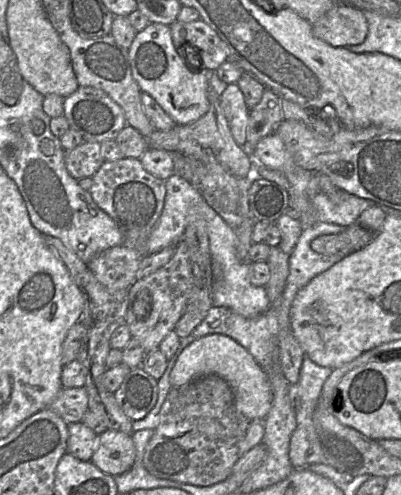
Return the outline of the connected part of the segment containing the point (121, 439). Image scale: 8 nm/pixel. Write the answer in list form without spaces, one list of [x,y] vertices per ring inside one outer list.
[[[106,430],[98,435],[91,462],[103,473],[116,476],[134,464],[136,450],[132,435]]]

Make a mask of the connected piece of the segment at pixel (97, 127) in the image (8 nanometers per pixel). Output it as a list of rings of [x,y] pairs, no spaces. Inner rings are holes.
[[[80,86],[64,98],[64,113],[70,128],[77,130],[84,141],[115,140],[127,125],[122,108],[104,91]]]

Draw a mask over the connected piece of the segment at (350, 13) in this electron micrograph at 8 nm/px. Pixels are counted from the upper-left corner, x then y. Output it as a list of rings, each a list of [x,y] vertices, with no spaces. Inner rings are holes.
[[[337,3],[311,25],[314,36],[334,47],[359,45],[368,34],[364,12],[347,4]]]

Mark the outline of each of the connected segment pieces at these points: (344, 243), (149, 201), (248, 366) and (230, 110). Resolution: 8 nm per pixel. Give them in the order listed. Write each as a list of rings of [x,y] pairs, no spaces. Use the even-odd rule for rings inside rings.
[[[355,222],[337,234],[317,237],[313,240],[311,247],[322,255],[343,254],[347,256],[368,245],[376,233],[359,222]]]
[[[123,157],[116,161],[104,161],[92,176],[89,192],[97,206],[119,226],[125,241],[96,255],[87,267],[97,281],[108,289],[128,290],[137,281],[136,272],[144,257],[145,242],[162,213],[165,181],[147,172],[139,159]]]
[[[209,334],[191,343],[178,357],[170,375],[172,387],[179,387],[198,378],[215,374],[225,379],[232,388],[236,409],[245,417],[263,421],[272,406],[272,389],[265,370],[254,357],[237,341],[223,334]]]
[[[237,83],[227,85],[219,100],[234,140],[243,147],[246,143],[250,110]]]

